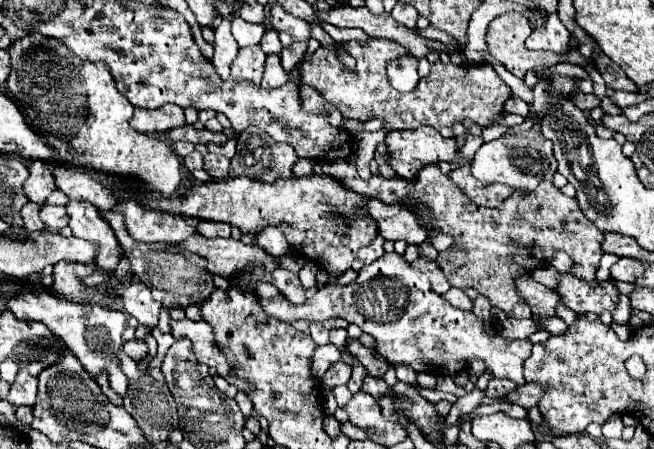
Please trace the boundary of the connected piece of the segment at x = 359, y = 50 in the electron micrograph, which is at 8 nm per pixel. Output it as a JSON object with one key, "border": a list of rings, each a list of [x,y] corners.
{"border":[[[369,38],[365,42],[343,42],[343,48],[355,58],[355,72],[347,70],[339,62],[333,48],[323,46],[313,52],[309,62],[303,60],[297,72],[301,74],[303,84],[317,88],[329,104],[341,110],[345,118],[357,118],[363,122],[381,118],[389,130],[415,130],[419,126],[433,126],[449,138],[453,136],[451,126],[457,120],[463,122],[465,118],[471,118],[479,126],[491,126],[493,118],[503,112],[505,100],[511,96],[511,88],[501,80],[489,62],[469,66],[435,62],[431,66],[431,74],[427,78],[421,78],[415,90],[409,94],[399,94],[395,88],[391,88],[385,74],[385,60],[401,56],[405,52],[397,42],[385,38]]]}

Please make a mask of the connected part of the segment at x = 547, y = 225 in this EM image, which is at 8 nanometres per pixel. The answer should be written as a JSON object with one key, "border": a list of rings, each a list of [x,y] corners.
{"border":[[[431,164],[419,170],[417,184],[405,178],[381,178],[373,176],[371,180],[341,180],[347,188],[365,194],[369,198],[377,198],[381,202],[393,204],[403,202],[405,198],[421,200],[433,214],[435,226],[443,234],[451,234],[455,238],[455,246],[439,252],[437,264],[443,268],[451,286],[465,290],[473,286],[479,294],[487,296],[493,306],[507,312],[509,318],[529,318],[531,308],[517,292],[517,278],[533,276],[533,270],[551,266],[553,254],[563,250],[573,258],[573,266],[569,274],[575,274],[583,280],[595,280],[595,272],[599,268],[599,260],[603,252],[603,232],[587,220],[577,204],[577,198],[565,196],[553,182],[541,182],[531,194],[523,190],[515,190],[505,202],[495,208],[475,206],[455,186],[449,176],[445,176],[439,166]]]}

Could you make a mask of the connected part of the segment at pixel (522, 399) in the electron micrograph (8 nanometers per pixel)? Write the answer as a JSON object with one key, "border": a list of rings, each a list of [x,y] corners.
{"border":[[[523,384],[519,386],[515,392],[511,392],[507,396],[509,402],[517,402],[521,404],[523,408],[533,408],[539,404],[539,398],[543,396],[543,386],[535,386],[535,384]]]}

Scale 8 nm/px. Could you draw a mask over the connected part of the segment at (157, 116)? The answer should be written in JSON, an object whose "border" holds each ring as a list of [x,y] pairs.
{"border":[[[165,104],[155,110],[139,110],[135,108],[135,114],[131,118],[131,128],[143,132],[143,134],[157,134],[165,132],[169,128],[177,128],[185,124],[183,108],[175,104]]]}

